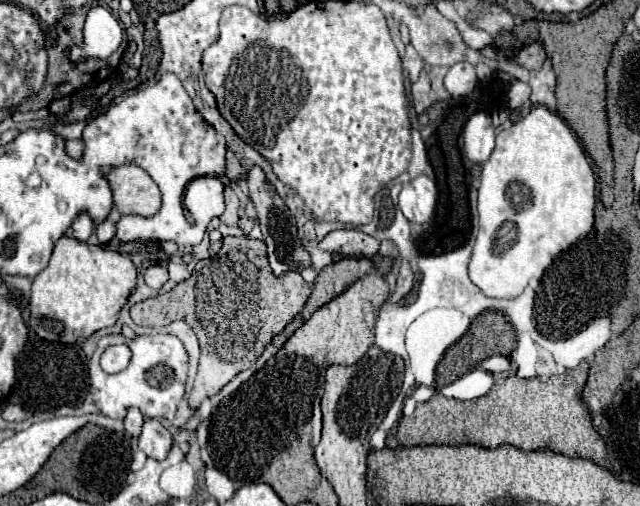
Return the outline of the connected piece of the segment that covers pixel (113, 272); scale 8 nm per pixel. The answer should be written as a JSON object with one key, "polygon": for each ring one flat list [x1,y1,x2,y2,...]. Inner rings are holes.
{"polygon":[[62,235,56,245,48,267,34,277,32,297,30,297,30,327,38,337,58,343,82,343,94,331,110,327,116,323,122,305,136,285,136,267,122,253,110,251,104,245,88,245,70,235]]}

